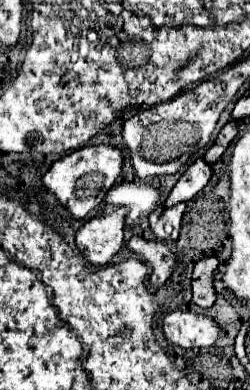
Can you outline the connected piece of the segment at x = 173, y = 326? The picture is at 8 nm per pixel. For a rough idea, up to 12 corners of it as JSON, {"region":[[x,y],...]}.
{"region":[[174,310],[164,338],[180,348],[208,348],[218,338],[212,318]]}

